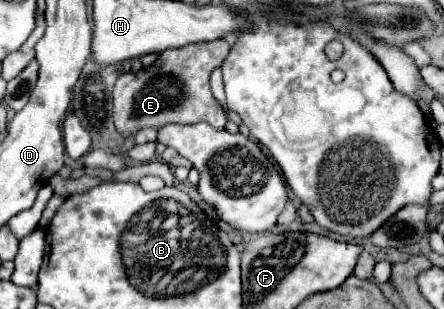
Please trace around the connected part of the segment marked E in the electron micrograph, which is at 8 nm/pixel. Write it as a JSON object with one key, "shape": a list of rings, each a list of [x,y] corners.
{"shape":[[[226,40],[188,44],[176,50],[164,50],[150,68],[142,68],[136,74],[122,74],[112,92],[116,130],[122,136],[130,136],[146,126],[162,128],[170,122],[196,124],[202,120],[222,130],[226,124],[226,112],[210,92],[210,74],[224,62],[228,52],[230,46]]]}

